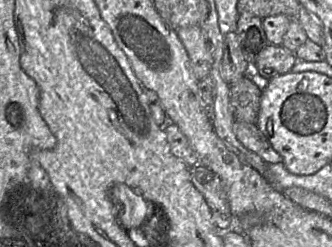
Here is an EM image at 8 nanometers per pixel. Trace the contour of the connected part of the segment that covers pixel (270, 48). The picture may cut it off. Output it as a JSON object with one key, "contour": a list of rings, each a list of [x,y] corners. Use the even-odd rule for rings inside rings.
{"contour":[[[267,45],[255,57],[251,63],[254,72],[262,77],[273,77],[291,72],[297,57],[282,45]]]}

